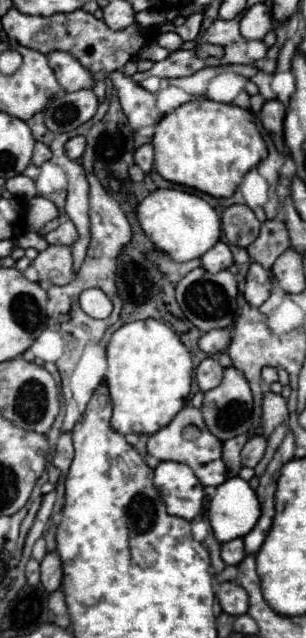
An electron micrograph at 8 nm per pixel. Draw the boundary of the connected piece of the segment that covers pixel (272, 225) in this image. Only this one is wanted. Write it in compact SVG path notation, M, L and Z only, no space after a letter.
M266 220L260 228L260 236L248 246L252 262L258 262L262 268L270 270L276 258L290 248L290 236L284 222Z

